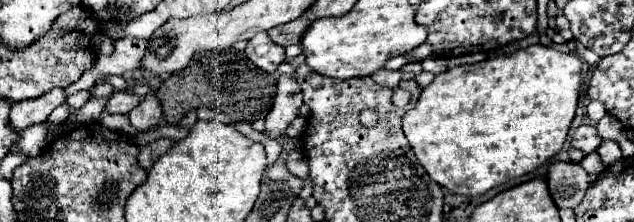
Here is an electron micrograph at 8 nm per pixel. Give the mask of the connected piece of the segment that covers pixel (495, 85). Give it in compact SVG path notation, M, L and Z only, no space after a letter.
M532 44L512 56L496 56L476 64L450 68L428 84L416 106L406 112L404 134L428 176L448 192L480 196L507 180L524 176L562 150L578 104L582 60L576 54Z

